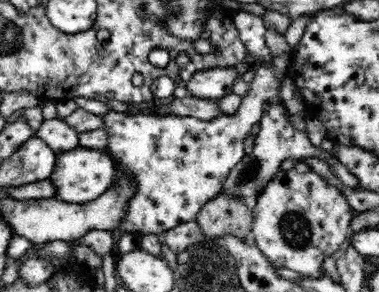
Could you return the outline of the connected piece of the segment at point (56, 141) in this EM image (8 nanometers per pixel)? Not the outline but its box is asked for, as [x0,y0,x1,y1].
[35,118,78,153]

